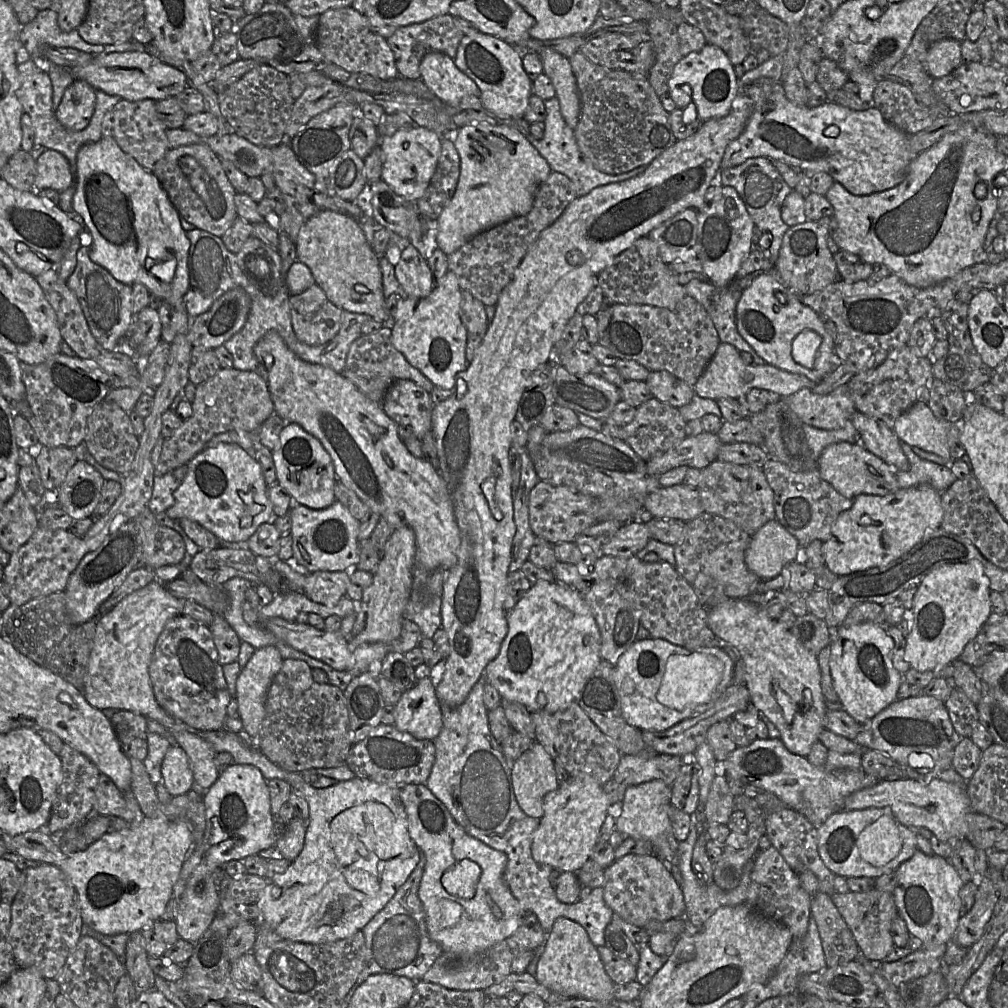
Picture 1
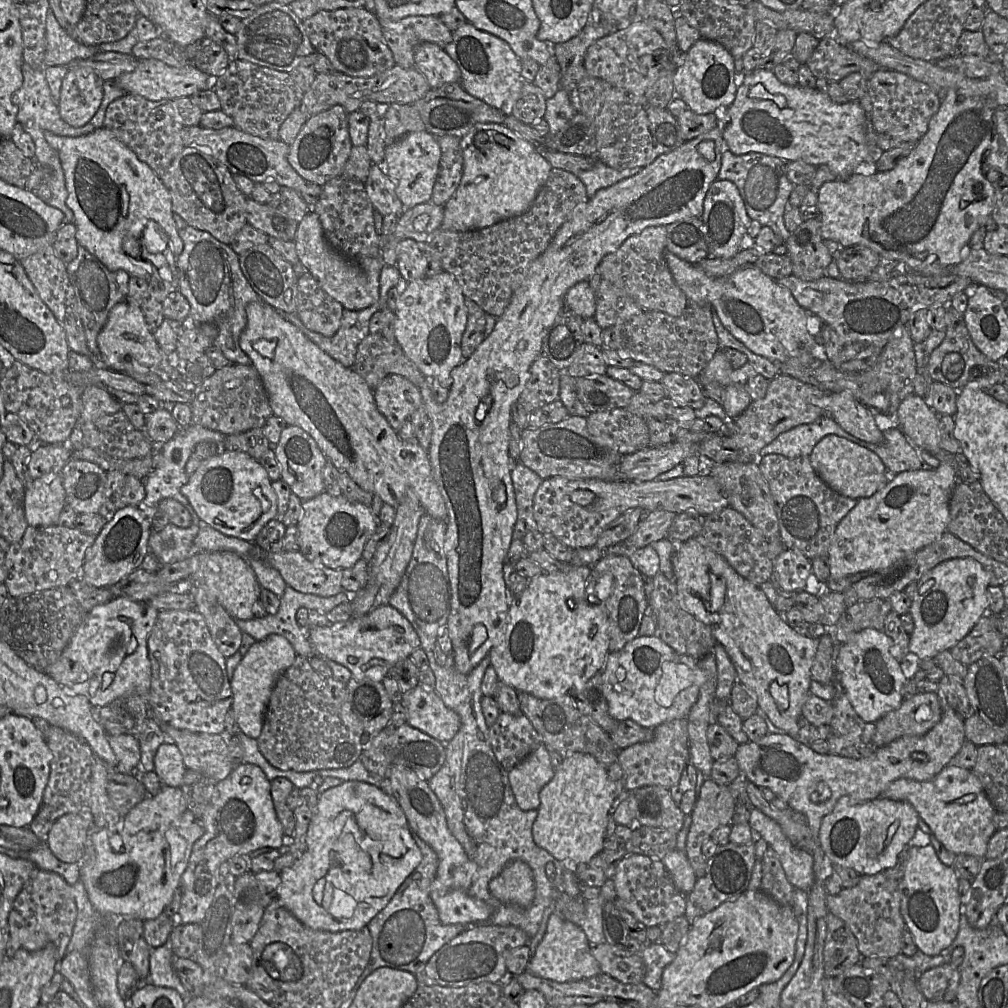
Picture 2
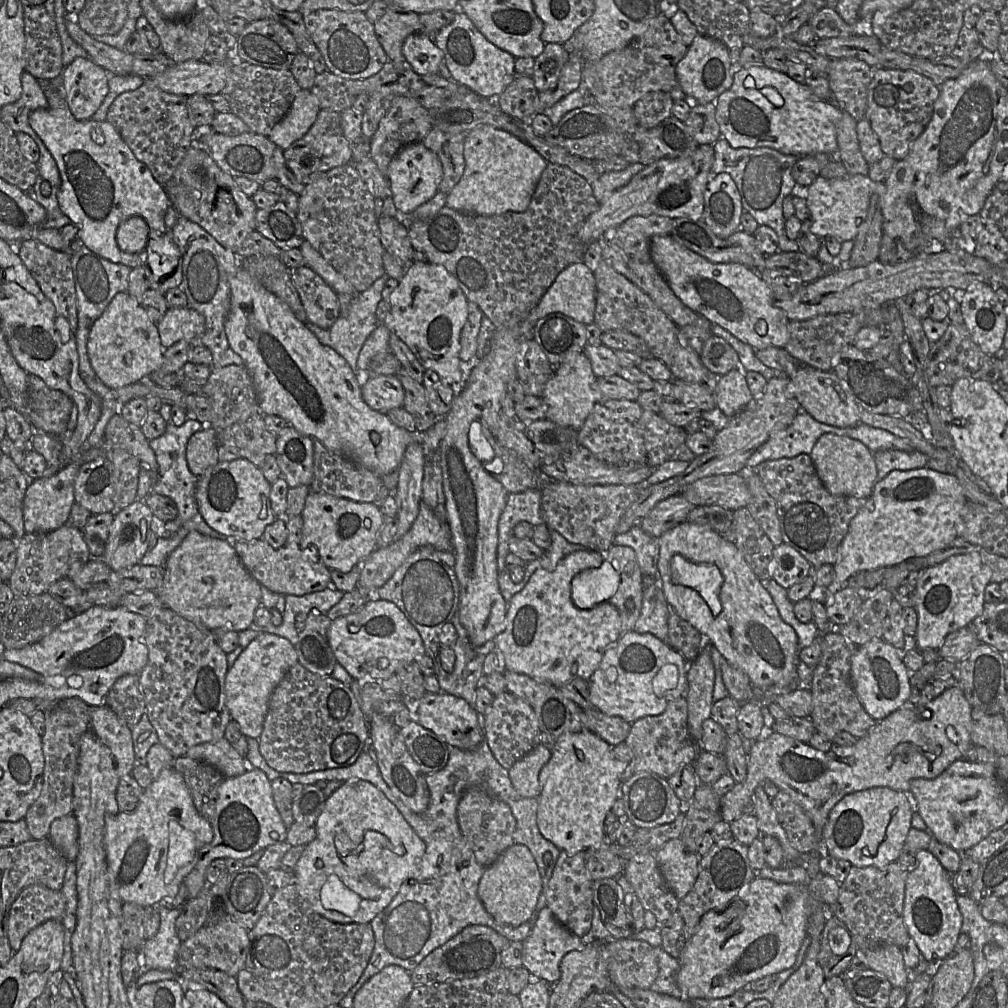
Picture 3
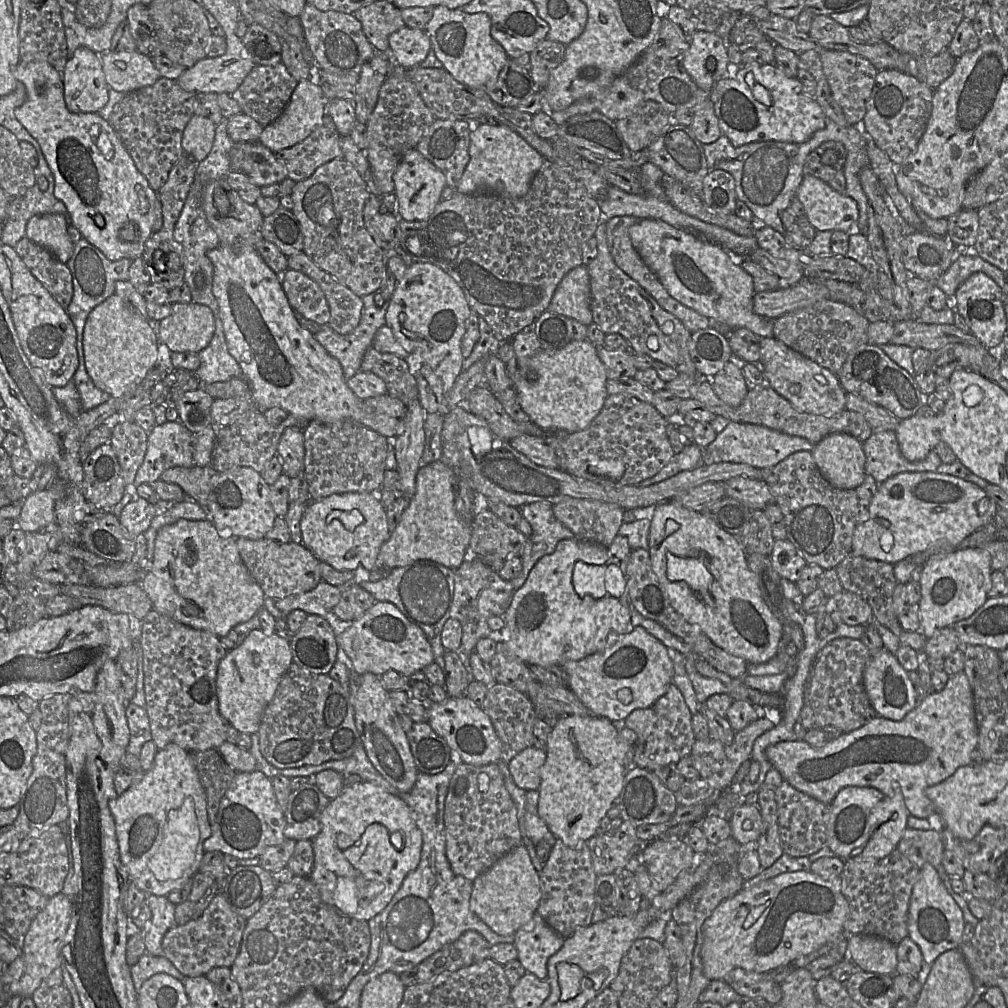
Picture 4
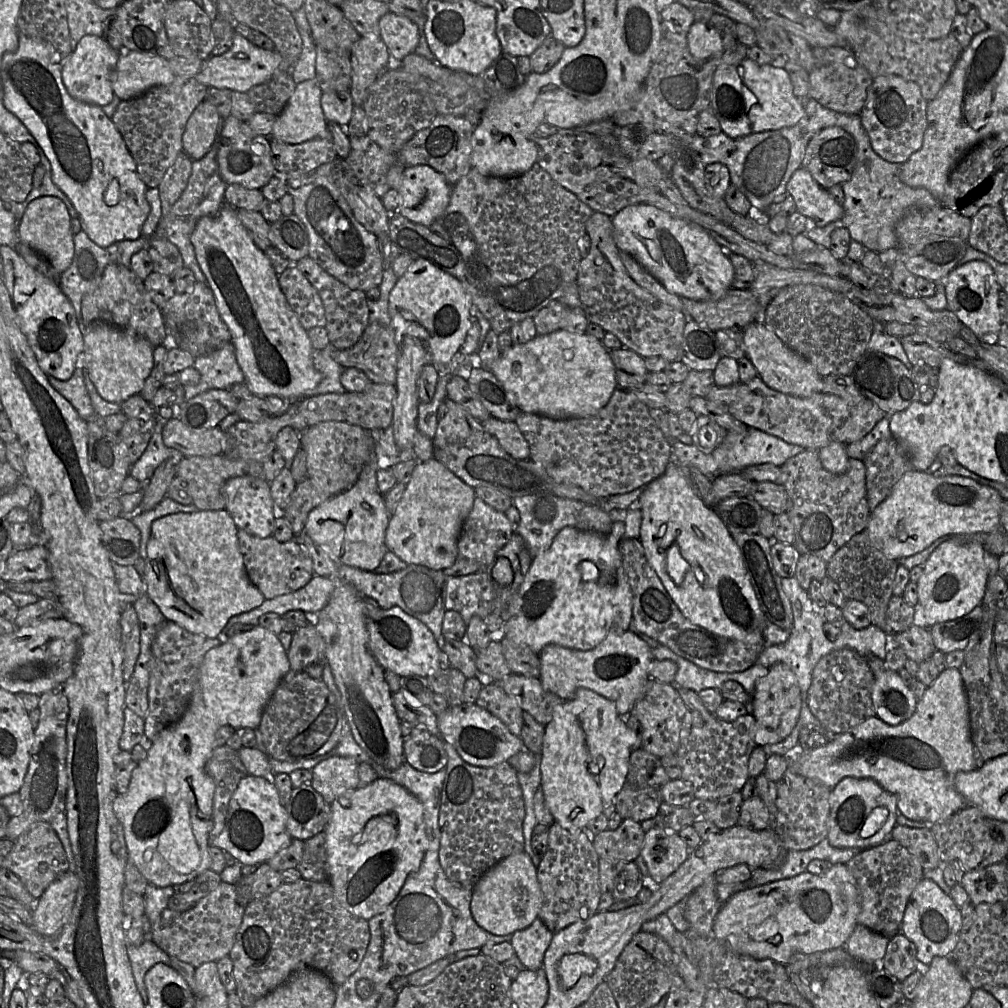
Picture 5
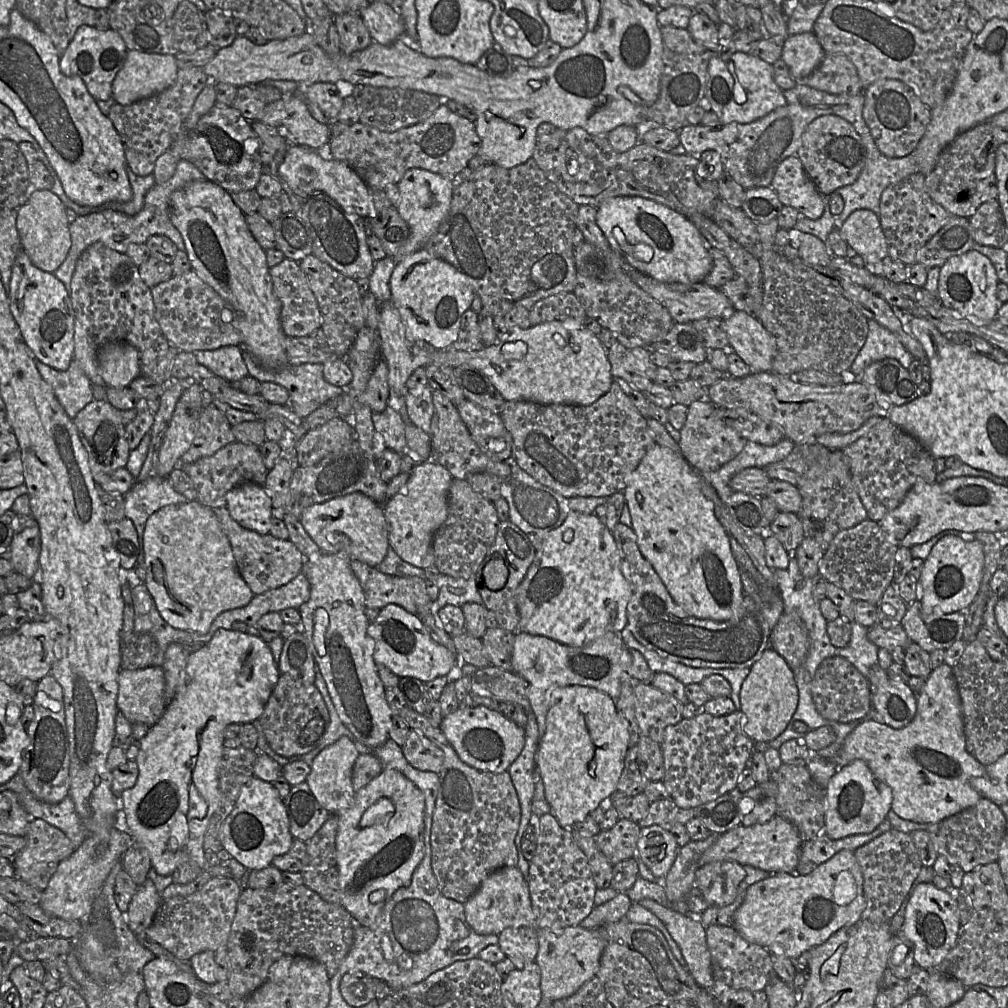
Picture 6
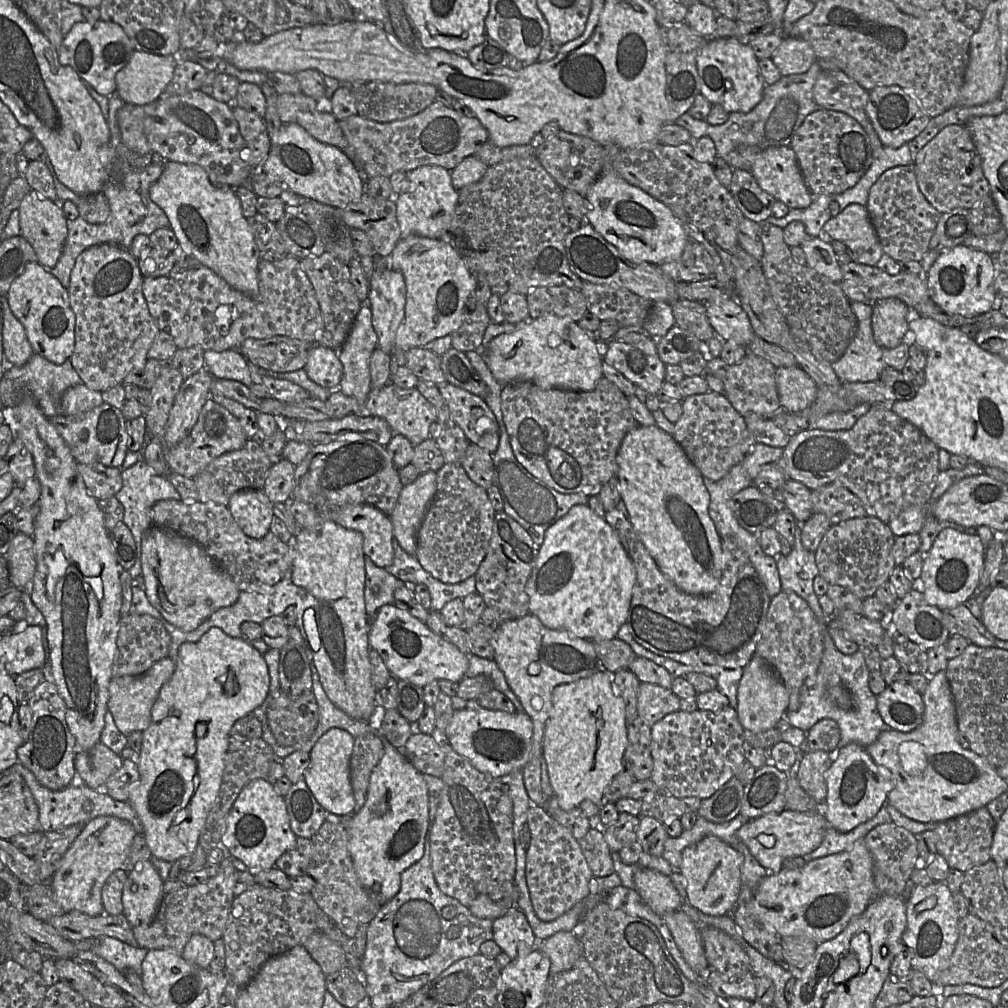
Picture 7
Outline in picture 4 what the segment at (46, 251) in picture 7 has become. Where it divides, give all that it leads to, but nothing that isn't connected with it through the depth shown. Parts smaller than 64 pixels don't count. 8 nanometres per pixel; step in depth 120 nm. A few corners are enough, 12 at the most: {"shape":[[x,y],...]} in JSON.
{"shape":[[38,214],[25,237],[67,263],[75,246],[61,214]]}

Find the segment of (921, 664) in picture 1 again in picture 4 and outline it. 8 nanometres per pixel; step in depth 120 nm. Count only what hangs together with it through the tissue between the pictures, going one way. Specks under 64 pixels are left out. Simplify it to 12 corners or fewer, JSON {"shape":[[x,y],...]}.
{"shape":[[983,548],[932,555],[920,578],[920,632],[972,616],[988,599]]}

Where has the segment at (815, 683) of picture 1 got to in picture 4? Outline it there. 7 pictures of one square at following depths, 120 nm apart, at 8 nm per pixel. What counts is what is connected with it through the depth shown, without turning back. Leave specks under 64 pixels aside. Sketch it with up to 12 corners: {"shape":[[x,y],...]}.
{"shape":[[669,500],[651,567],[672,607],[747,663],[783,625],[736,536]]}

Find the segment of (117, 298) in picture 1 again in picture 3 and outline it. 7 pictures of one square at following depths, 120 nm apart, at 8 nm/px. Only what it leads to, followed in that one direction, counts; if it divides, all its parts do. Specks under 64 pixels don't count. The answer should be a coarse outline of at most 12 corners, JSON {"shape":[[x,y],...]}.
{"shape":[[86,245],[70,256],[82,379],[93,378],[87,341],[132,268]]}

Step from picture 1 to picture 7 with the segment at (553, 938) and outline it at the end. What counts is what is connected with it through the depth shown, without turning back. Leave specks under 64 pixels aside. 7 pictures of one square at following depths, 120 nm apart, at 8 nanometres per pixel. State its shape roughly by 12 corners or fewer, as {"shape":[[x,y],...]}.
{"shape":[[523,911],[493,920],[493,940],[511,960],[539,940]]}

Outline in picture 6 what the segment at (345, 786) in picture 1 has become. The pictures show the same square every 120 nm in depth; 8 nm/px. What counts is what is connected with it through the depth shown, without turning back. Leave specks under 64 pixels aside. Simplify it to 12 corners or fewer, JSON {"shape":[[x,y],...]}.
{"shape":[[395,769],[340,811],[341,905],[364,927],[411,883],[425,799]]}

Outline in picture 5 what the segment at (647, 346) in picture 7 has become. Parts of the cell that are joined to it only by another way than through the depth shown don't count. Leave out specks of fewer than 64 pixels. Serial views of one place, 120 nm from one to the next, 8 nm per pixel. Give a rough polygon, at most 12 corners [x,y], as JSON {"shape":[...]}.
{"shape":[[626,347],[610,350],[619,387],[646,382],[643,357]]}

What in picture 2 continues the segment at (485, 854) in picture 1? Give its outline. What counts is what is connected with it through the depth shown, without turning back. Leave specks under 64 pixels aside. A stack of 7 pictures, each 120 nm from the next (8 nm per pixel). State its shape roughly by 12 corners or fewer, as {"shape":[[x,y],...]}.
{"shape":[[414,770],[388,771],[411,831],[438,856],[431,899],[443,924],[492,914],[468,894],[478,865]]}

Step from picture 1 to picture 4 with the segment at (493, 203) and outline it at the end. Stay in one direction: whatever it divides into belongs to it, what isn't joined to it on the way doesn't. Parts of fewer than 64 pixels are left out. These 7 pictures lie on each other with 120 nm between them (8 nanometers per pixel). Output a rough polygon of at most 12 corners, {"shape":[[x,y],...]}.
{"shape":[[501,123],[475,124],[455,188],[526,195],[545,160]]}

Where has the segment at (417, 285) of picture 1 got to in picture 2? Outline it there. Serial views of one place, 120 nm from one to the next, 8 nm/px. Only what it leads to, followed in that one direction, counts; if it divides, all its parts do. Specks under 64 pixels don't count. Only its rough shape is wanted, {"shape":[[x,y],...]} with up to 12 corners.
{"shape":[[413,239],[396,247],[407,282],[426,277],[427,261]]}

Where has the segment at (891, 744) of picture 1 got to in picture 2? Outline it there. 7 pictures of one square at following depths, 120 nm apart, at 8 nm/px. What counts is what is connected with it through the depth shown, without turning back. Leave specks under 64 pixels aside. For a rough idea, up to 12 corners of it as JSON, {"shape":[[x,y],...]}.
{"shape":[[937,693],[916,694],[875,722],[871,746],[922,736],[940,721]]}

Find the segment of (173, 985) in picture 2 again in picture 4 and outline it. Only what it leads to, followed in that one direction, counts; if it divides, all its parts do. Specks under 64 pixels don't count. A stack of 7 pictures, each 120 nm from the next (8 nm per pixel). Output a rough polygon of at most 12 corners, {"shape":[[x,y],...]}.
{"shape":[[147,895],[152,913],[142,930],[146,953],[163,956],[163,937],[175,922],[176,905]]}

